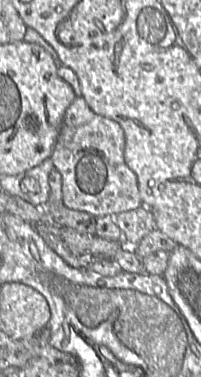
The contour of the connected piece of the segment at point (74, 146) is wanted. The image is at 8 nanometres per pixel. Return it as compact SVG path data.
M82 97L67 108L49 159L62 179L63 205L95 217L133 210L143 206L135 173L124 160L125 136L114 120L96 114Z

